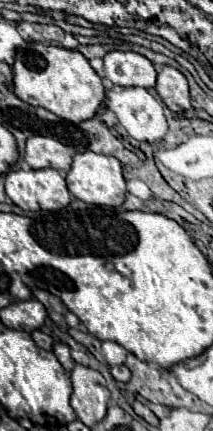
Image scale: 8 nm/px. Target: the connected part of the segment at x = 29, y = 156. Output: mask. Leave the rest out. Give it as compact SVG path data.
M32 136L26 140L26 156L24 160L30 168L54 168L60 172L68 172L72 166L72 156L64 144L46 136Z

